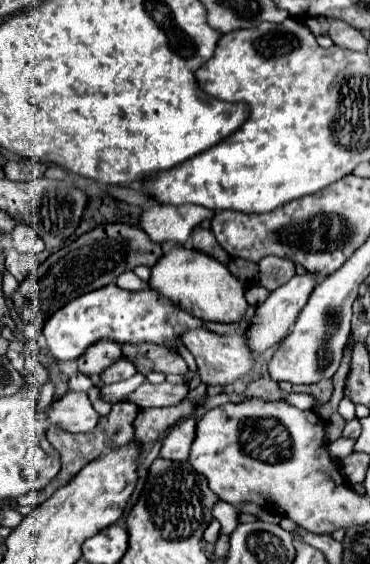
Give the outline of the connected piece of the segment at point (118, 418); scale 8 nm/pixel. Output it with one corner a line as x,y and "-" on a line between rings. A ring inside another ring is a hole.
123,400
123,402
113,404
113,408
111,408
111,412
109,412
107,416
101,416
101,420
97,422
97,428
93,428
93,432
73,434
73,432
67,432
67,430
63,430
63,428
53,428
53,426
49,426
49,428
45,430
45,438
47,438
47,442
59,452
59,456
61,456
61,470
59,470
59,474
57,474
45,488
33,490
33,492
29,492
29,494
25,494
25,496
19,496
17,502
19,502
19,504
27,504
27,506
31,506
31,508
37,508
37,506
43,504
47,498
51,498
51,496
55,494
55,490
59,490
61,486
69,484
69,480
73,480
73,476
77,476
77,472
81,472
81,468
85,468
85,464
89,464
91,460
95,460
97,456
101,456
101,454
105,454
105,452
111,452
113,448
119,448
119,446
129,444
129,440
133,438
133,420
135,420
137,412
139,412
137,404

